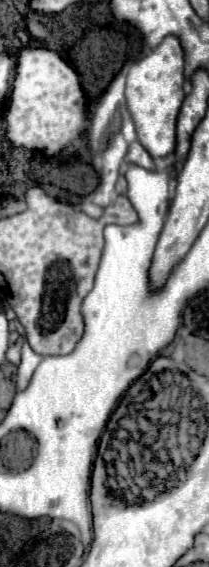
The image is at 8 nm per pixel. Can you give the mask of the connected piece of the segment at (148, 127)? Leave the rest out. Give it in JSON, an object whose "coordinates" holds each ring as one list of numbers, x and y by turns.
{"coordinates":[[165,38,141,62,131,66,127,74,125,104,131,122,135,124,139,142,153,158,169,156,175,152,175,124,179,108,185,98,183,82,183,50,179,42,175,42,175,38]]}

